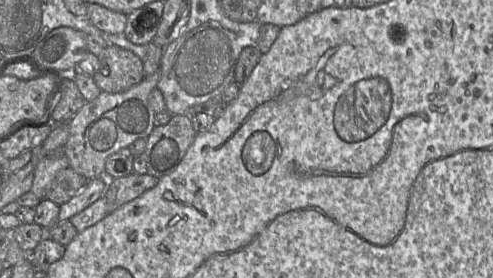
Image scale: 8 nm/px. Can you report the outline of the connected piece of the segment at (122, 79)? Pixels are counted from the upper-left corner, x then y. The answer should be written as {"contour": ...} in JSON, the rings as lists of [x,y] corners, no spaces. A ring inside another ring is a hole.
{"contour":[[[108,44],[97,57],[100,68],[93,79],[102,92],[123,93],[144,79],[143,61],[131,50]]]}

